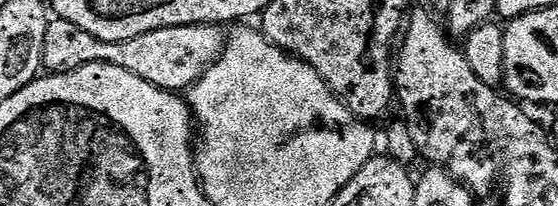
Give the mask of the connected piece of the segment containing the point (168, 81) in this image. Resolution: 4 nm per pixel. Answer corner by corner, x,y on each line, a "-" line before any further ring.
51,19
47,22
45,31
45,51
43,52
43,69
48,74
68,73
77,71
82,65
112,65
121,67
141,79
145,83
153,83
158,89
168,91
187,91
196,81
200,81
207,68
214,65
222,57
225,44
224,30
218,25
178,25
177,27
165,27
157,31
149,31
145,35
137,35
137,39
109,43
89,35
89,31
81,31
74,23

